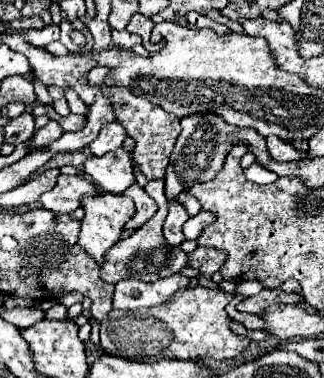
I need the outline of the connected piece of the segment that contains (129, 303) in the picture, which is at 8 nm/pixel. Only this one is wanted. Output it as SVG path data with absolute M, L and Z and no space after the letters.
M172 274L168 278L162 278L150 284L140 280L118 282L114 288L112 308L136 310L136 308L152 308L152 306L168 304L178 290L188 286L188 282L190 278L184 278L180 274Z

